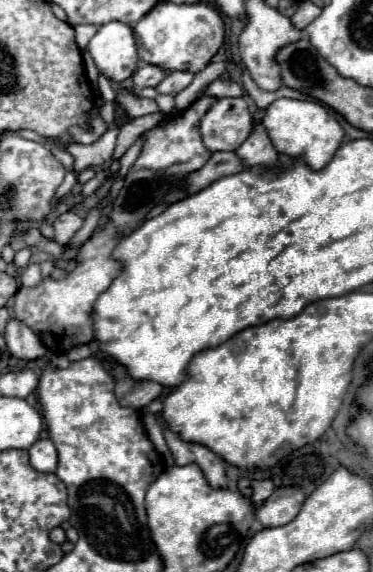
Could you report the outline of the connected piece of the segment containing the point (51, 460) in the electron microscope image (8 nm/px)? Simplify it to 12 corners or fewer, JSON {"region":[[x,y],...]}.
{"region":[[49,439],[29,449],[31,465],[41,473],[57,469],[57,451]]}

